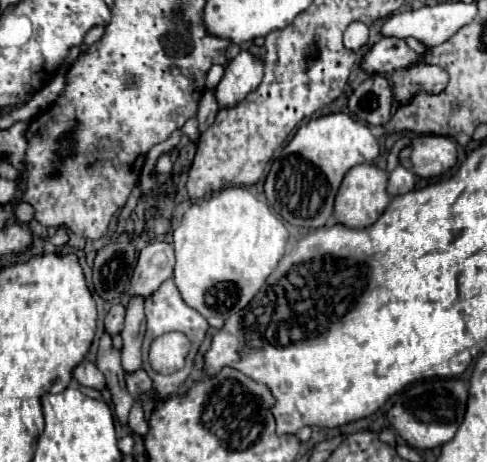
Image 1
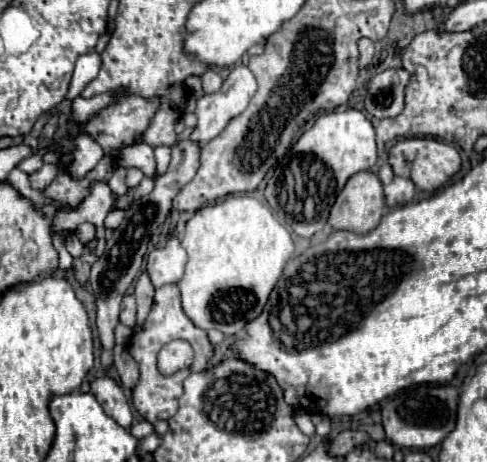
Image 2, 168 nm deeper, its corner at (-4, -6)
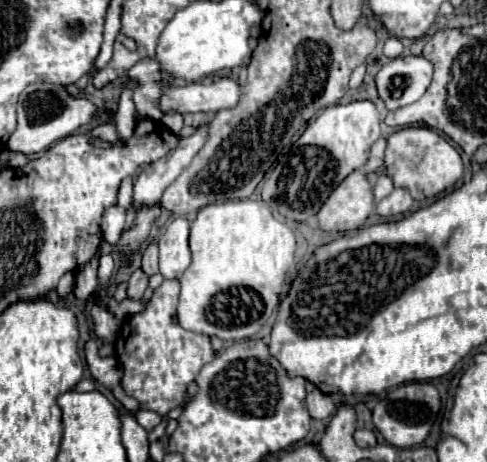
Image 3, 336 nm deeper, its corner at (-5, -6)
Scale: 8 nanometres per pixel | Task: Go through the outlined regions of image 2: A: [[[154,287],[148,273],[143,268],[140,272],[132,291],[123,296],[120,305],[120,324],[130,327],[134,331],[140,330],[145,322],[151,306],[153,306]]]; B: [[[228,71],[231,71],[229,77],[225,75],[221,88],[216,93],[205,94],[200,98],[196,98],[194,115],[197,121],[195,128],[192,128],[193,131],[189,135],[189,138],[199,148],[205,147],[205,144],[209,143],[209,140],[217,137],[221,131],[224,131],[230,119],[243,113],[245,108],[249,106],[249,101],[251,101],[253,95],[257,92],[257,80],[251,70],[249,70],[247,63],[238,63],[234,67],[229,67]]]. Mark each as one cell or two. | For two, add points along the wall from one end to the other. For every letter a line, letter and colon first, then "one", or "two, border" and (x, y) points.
A: two, border (132, 290), (136, 303), (134, 329)
B: one

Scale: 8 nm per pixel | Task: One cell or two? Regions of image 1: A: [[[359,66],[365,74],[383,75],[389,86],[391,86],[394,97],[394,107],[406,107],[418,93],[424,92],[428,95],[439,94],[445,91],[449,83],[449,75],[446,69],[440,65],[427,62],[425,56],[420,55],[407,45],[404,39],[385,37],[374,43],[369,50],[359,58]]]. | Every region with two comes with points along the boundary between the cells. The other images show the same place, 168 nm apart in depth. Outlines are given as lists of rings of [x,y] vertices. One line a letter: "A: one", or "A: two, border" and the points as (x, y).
A: one

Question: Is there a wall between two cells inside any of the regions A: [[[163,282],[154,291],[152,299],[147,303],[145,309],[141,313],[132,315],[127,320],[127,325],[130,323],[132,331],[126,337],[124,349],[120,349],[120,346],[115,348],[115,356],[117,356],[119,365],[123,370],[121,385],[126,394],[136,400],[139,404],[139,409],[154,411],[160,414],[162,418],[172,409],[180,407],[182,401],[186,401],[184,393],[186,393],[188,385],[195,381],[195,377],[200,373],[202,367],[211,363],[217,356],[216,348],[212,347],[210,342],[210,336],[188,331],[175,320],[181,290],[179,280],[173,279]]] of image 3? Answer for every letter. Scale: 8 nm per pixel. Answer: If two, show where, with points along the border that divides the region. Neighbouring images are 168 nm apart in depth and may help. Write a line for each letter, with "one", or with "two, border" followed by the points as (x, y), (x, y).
A: one

